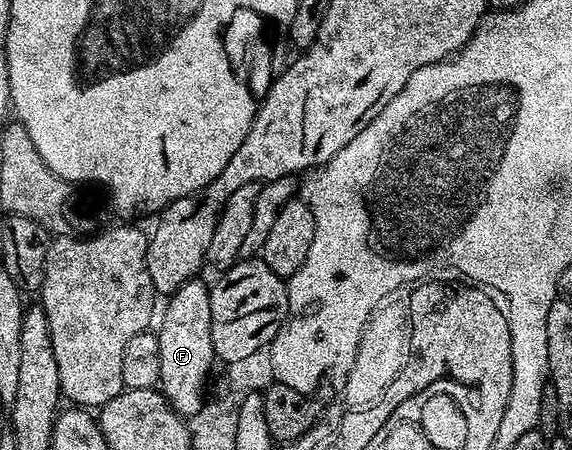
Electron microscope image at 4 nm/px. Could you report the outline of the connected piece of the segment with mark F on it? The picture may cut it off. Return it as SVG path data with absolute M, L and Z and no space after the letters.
M194 278L182 286L179 291L172 293L165 304L165 313L160 313L159 324L156 329L157 341L159 342L159 374L161 382L159 390L169 400L180 416L193 417L207 403L205 396L205 383L209 380L209 371L215 365L213 355L213 343L211 342L211 298L209 297L210 285L204 284L201 278Z

